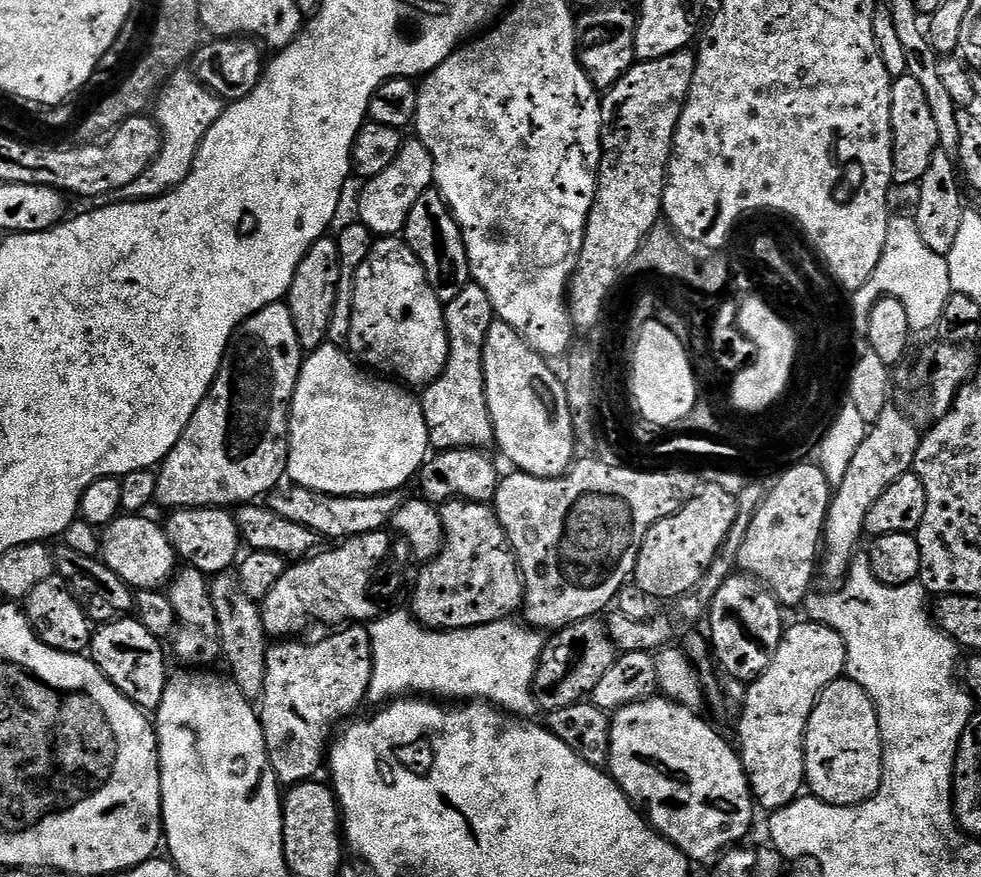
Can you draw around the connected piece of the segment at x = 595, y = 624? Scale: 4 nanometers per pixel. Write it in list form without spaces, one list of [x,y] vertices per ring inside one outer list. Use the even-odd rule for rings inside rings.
[[[593,618],[574,622],[570,626],[553,631],[544,641],[544,649],[536,667],[534,695],[537,705],[545,713],[549,713],[554,710],[562,710],[562,706],[574,706],[579,700],[591,697],[594,686],[598,686],[598,682],[606,675],[606,670],[610,670],[610,666],[614,666],[617,655],[618,649],[613,644],[608,633],[607,623],[603,619]]]

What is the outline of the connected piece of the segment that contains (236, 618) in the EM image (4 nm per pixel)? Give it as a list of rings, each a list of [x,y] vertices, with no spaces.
[[[216,574],[210,580],[210,598],[218,618],[220,651],[223,663],[228,663],[227,675],[242,690],[246,699],[256,702],[266,686],[266,654],[270,647],[268,631],[262,626],[260,604],[246,598],[240,581],[232,574]]]

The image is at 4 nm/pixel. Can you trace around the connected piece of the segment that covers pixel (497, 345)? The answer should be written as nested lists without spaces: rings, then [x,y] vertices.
[[[493,319],[484,339],[484,377],[486,378],[486,402],[492,419],[495,447],[504,451],[513,469],[531,476],[554,478],[562,476],[577,459],[576,428],[572,424],[572,411],[566,398],[563,379],[551,368],[549,361],[538,355],[526,341],[506,322]]]

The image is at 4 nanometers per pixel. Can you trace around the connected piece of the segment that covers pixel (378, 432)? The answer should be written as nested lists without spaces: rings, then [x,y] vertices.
[[[326,342],[320,348],[309,351],[303,357],[300,365],[300,377],[292,395],[292,406],[288,421],[287,479],[297,488],[309,488],[315,492],[325,492],[327,496],[382,496],[385,492],[394,492],[403,489],[403,484],[411,476],[413,479],[419,473],[420,467],[423,466],[425,460],[430,455],[428,427],[426,426],[426,418],[424,417],[424,405],[417,397],[415,400],[407,391],[411,392],[407,387],[401,386],[391,379],[381,378],[379,375],[365,370],[343,347]]]

